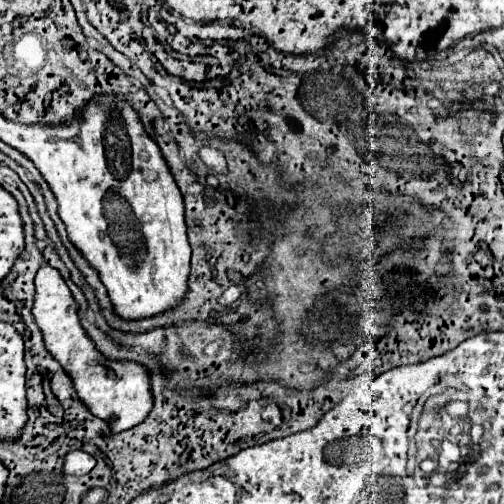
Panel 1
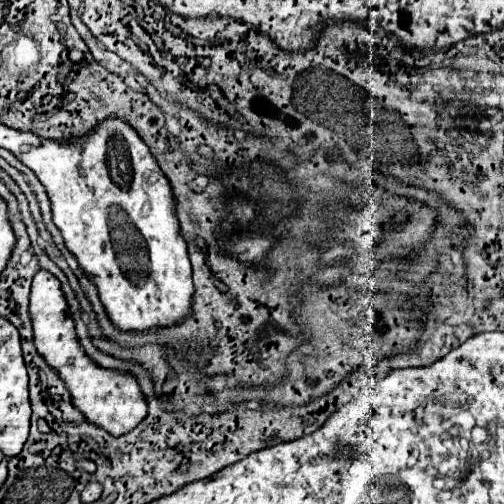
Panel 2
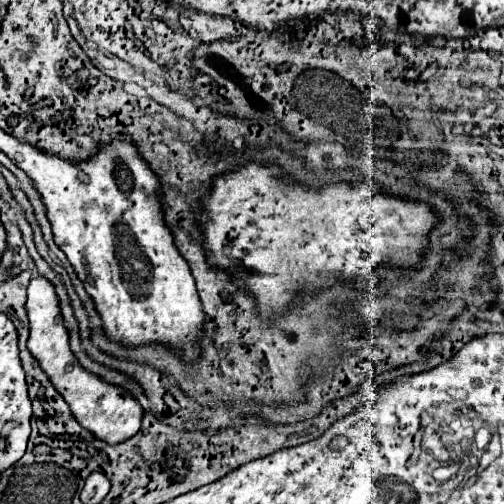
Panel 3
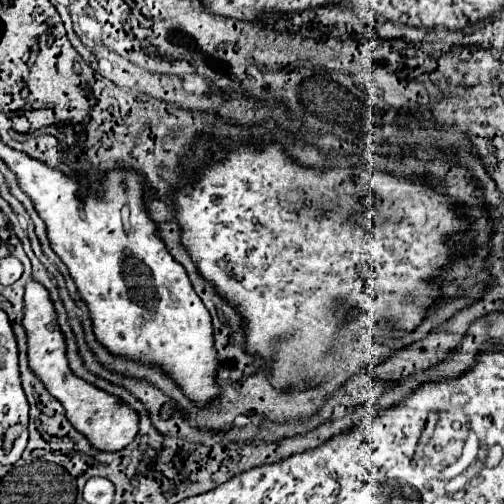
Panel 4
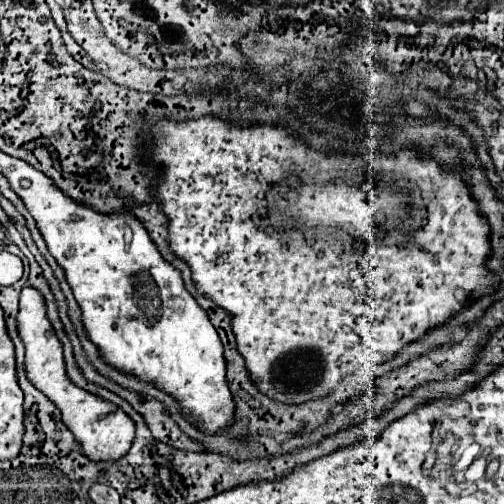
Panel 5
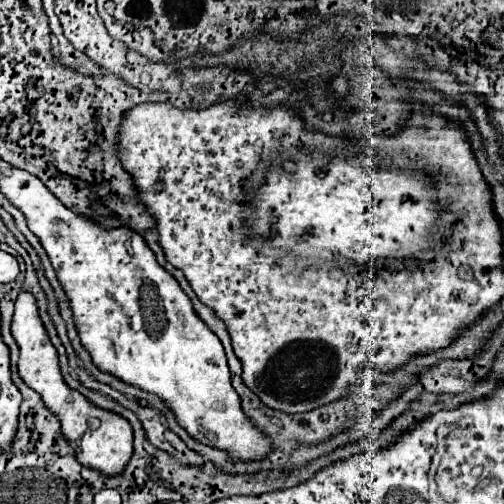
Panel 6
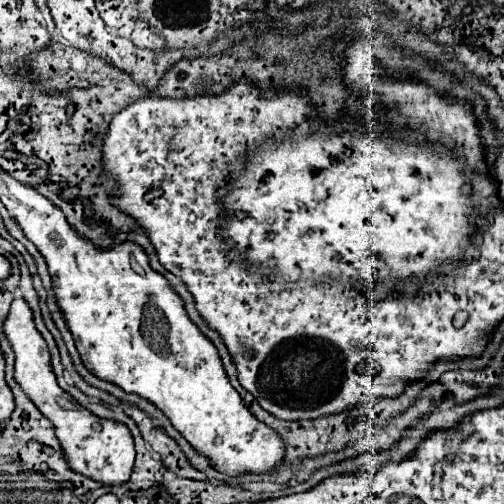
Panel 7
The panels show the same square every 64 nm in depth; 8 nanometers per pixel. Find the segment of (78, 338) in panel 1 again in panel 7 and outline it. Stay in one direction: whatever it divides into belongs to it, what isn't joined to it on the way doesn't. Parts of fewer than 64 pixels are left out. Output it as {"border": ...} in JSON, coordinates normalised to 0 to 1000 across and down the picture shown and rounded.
{"border":[[[36,591],[24,599],[20,619],[8,635],[8,663],[28,694],[32,722],[28,722],[28,754],[40,762],[48,782],[60,786],[60,794],[71,802],[71,810],[103,837],[111,869],[119,873],[127,909],[135,925],[147,937],[159,937],[163,944],[175,944],[206,964],[234,964],[254,956],[262,940],[262,921],[270,909],[266,897],[266,873],[246,841],[222,837],[222,833],[202,833],[179,821],[171,810],[163,810],[155,798],[131,782],[115,758],[111,746],[99,730],[99,698],[91,690],[87,671],[67,647],[63,615],[56,603]]]}

